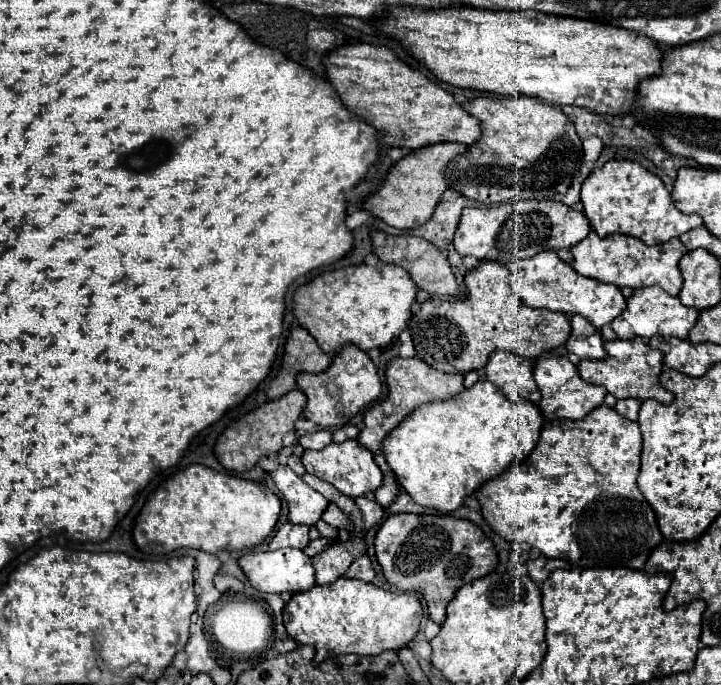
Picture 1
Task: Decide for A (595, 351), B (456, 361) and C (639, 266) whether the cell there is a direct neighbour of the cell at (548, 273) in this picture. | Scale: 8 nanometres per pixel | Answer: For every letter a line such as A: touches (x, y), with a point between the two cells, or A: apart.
A: touches (585, 319)
B: touches (530, 305)
C: touches (593, 278)

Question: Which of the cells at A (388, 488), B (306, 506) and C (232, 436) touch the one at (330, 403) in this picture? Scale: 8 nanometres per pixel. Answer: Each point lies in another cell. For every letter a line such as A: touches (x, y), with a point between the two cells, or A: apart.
A: apart
B: apart
C: touches (305, 399)

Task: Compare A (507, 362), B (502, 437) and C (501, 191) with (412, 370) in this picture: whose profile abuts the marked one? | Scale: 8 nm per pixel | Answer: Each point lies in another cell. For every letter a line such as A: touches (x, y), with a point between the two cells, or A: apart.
A: apart
B: touches (413, 410)
C: apart

